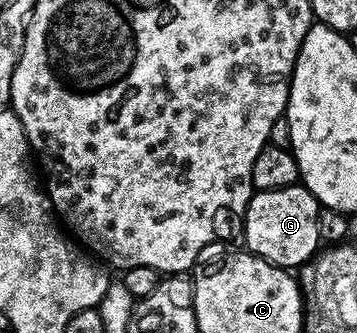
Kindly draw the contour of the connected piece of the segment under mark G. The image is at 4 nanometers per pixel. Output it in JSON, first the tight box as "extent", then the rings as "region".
{"extent":[244,183,320,271],"region":[[[301,183],[283,189],[255,192],[250,198],[250,205],[246,208],[244,218],[245,248],[254,256],[280,265],[287,271],[293,270],[293,265],[301,267],[307,264],[320,249],[316,235],[316,215],[319,208],[318,200]]]}

